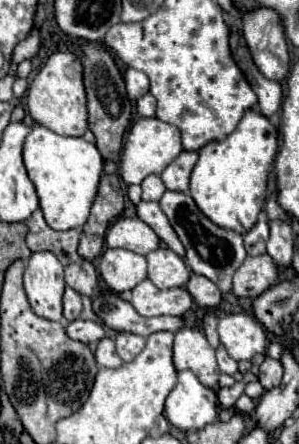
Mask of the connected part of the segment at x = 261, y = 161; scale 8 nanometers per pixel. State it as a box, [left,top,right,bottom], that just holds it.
[189,111,277,235]

